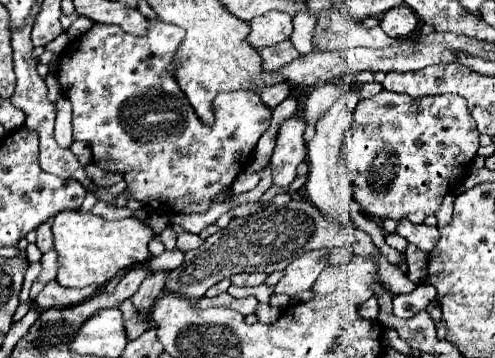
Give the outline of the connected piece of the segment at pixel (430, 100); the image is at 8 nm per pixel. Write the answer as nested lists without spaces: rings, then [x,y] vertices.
[[[381,90],[377,96],[357,104],[353,124],[343,138],[341,158],[345,160],[355,200],[367,216],[407,218],[413,224],[421,224],[439,210],[445,194],[457,188],[477,150],[479,132],[469,116],[465,98],[439,94],[415,100],[407,94]]]

